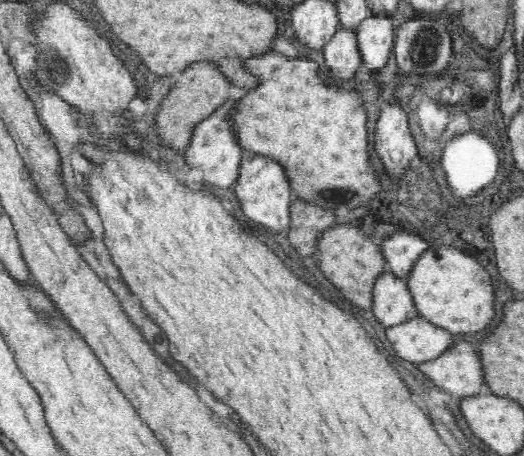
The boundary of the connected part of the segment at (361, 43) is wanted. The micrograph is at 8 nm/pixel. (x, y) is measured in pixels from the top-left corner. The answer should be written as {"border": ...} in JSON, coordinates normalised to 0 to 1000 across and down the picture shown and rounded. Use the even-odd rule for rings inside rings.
{"border":[[[712,35],[697,39],[679,61],[681,105],[689,112],[689,143],[685,154],[693,167],[700,149],[708,162],[716,149],[735,145],[739,125],[750,110],[754,83],[754,50],[750,37]]]}

